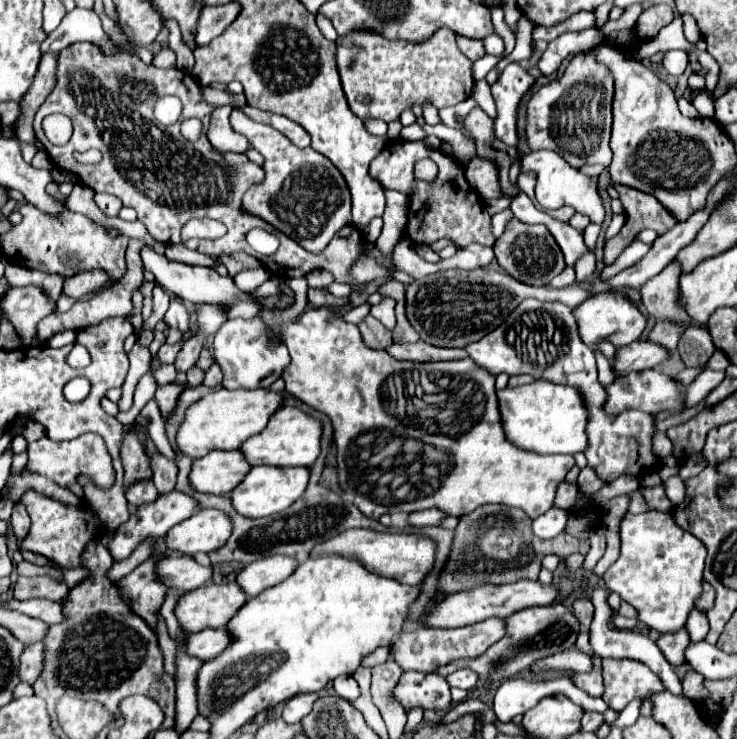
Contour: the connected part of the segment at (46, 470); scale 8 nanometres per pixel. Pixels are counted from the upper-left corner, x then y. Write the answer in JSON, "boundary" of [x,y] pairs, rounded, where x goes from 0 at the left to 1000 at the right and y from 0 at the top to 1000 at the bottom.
{"boundary":[[[115,586],[96,597],[69,597],[64,591],[39,599],[39,624],[37,632],[47,640],[56,640],[75,651],[77,656],[99,664],[102,670],[113,670],[113,659],[107,656],[107,645],[121,648],[134,662],[148,662],[156,654],[156,635],[151,627],[151,616],[145,610],[145,602],[132,597],[132,586]]]}

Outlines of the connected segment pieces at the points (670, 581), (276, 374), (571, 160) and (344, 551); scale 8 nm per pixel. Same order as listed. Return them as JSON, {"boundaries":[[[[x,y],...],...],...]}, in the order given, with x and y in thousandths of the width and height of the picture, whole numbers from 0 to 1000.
{"boundaries":[[[[878,691],[867,697],[851,694],[841,709],[840,754],[818,778],[821,794],[832,802],[840,802],[845,813],[864,824],[866,838],[894,857],[919,857],[929,848],[935,829],[943,824],[946,811],[954,800],[954,765],[957,765],[957,737],[938,721],[924,719],[910,702],[908,694]]],[[[349,426],[343,432],[311,432],[300,440],[289,461],[292,491],[303,502],[305,526],[362,526],[373,513],[379,513],[392,488],[392,475],[384,464],[373,464],[370,448]]],[[[807,66],[780,72],[761,104],[750,107],[739,118],[723,126],[715,139],[712,183],[720,204],[748,202],[756,204],[775,226],[788,229],[791,223],[829,221],[829,166],[832,166],[832,101],[810,83]]],[[[474,716],[474,719],[455,724],[452,729],[430,735],[422,746],[422,754],[463,751],[463,754],[490,762],[493,767],[498,767],[501,773],[506,773],[517,781],[536,783],[547,792],[569,792],[588,765],[588,748],[590,748],[590,737],[585,735],[585,729],[571,727],[571,724],[512,721],[503,716]]]]}

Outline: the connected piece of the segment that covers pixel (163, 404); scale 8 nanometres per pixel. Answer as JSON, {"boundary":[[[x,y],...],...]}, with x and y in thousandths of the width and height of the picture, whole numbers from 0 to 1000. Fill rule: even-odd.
{"boundary":[[[237,518],[224,521],[224,524],[213,524],[213,545],[216,545],[216,553],[218,553],[221,562],[227,562],[229,556],[235,556],[237,543],[240,543],[240,537],[243,537],[246,529],[248,526],[243,521],[237,521]]]}

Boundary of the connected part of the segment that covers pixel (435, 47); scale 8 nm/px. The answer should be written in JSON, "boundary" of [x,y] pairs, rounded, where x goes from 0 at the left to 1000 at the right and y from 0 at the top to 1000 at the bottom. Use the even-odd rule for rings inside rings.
{"boundary":[[[482,39],[468,47],[457,50],[457,93],[463,101],[465,123],[471,129],[476,150],[490,158],[490,161],[520,161],[520,164],[539,164],[550,147],[558,147],[560,142],[579,142],[585,139],[590,147],[598,145],[612,145],[620,142],[623,137],[631,137],[639,131],[642,123],[642,96],[639,96],[639,83],[634,77],[620,77],[620,74],[607,74],[607,77],[588,77],[590,72],[601,74],[609,72],[612,64],[620,64],[617,47],[612,45],[596,45],[596,39],[577,55],[571,58],[552,58],[541,53],[525,53],[506,39]]]}

